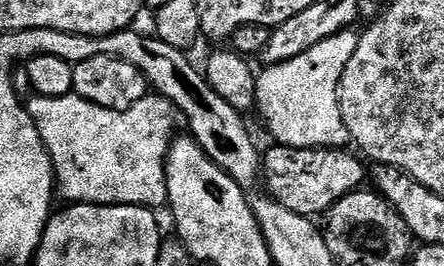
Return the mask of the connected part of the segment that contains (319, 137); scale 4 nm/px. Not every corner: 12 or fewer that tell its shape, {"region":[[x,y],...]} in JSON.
{"region":[[338,32],[255,77],[275,144],[341,148],[337,90],[360,33]]}

